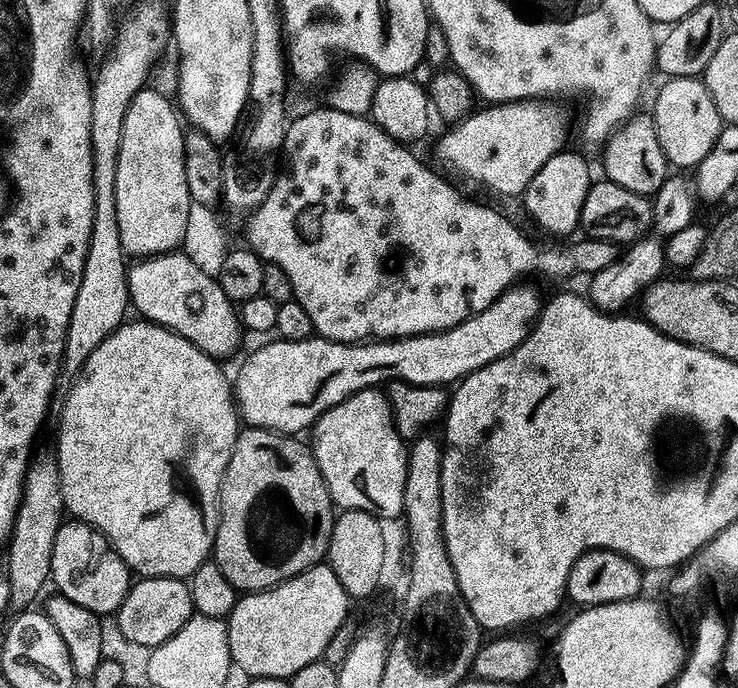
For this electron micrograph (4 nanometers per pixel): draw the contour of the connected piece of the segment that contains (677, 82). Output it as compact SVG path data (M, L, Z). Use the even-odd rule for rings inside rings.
M694 76L668 78L663 83L660 93L656 96L656 112L654 111L658 142L669 165L676 167L677 164L680 168L695 169L718 142L722 127L720 111L716 108L714 98L703 79Z

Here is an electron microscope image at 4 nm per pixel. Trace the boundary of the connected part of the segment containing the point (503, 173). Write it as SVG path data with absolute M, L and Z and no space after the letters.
M541 98L484 106L481 112L473 111L449 127L452 129L436 144L436 156L458 175L500 196L519 197L530 178L546 166L555 152L565 147L568 116L556 104L559 103Z

